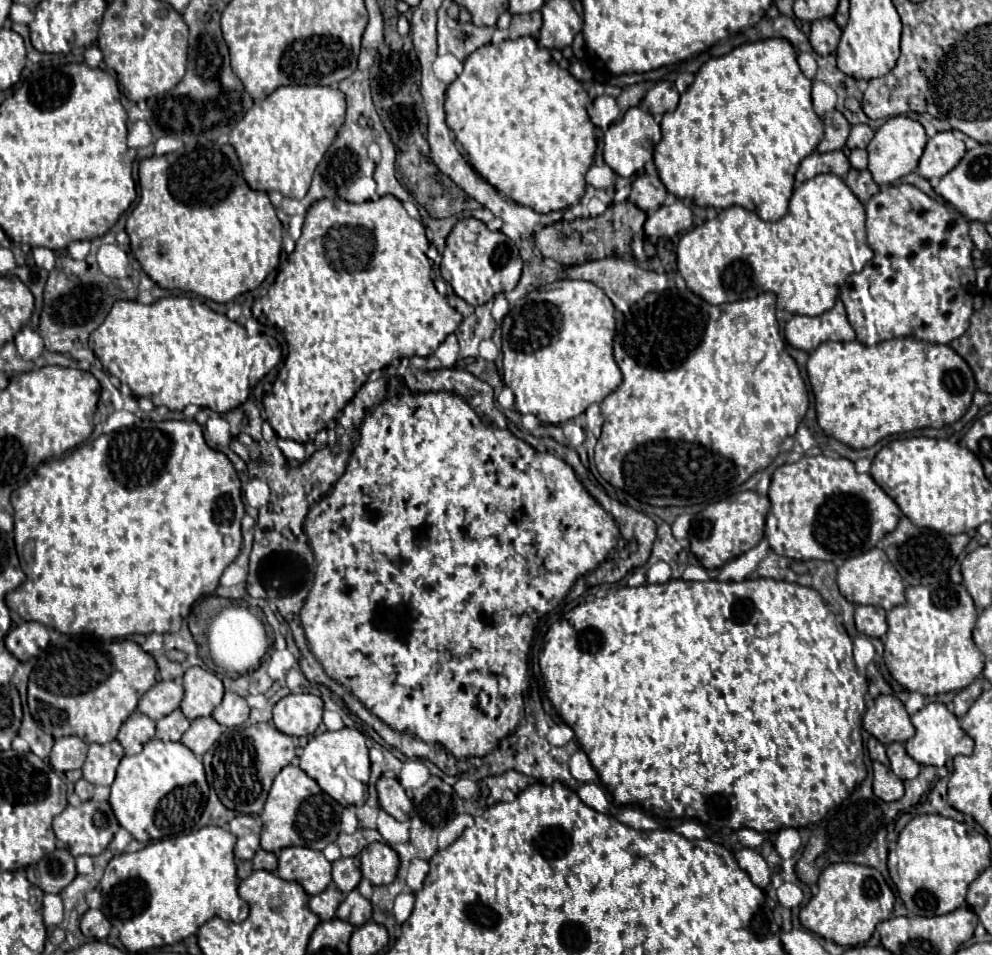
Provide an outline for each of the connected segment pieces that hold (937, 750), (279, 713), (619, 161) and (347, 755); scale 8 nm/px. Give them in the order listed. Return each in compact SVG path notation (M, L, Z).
M928 703L924 709L914 713L912 725L916 727L916 735L904 747L906 747L906 753L920 765L942 767L942 765L946 765L948 759L952 759L956 755L970 755L972 753L974 741L962 731L956 715L950 713L946 709L946 705L942 705L942 703Z
M310 693L286 695L274 707L274 725L278 731L292 737L308 737L322 723L324 703Z
M630 107L624 117L618 123L612 123L604 135L604 161L610 165L620 177L632 177L638 173L646 161L652 159L652 151L644 147L644 143L650 143L652 147L660 141L660 125L654 121L654 117L640 107Z
M340 729L340 731L326 731L322 735L314 735L308 745L302 749L302 755L300 755L300 767L322 787L322 791L326 791L332 799L336 799L338 803L342 805L348 805L342 797L344 793L344 779L338 777L334 771L338 765L346 765L348 769L348 775L362 781L364 785L368 783L368 777L370 777L370 759L368 759L368 747L366 747L366 739L360 731L356 729Z

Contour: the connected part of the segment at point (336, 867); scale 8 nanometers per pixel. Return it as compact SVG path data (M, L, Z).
M358 857L338 859L332 863L332 881L344 895L350 893L352 889L356 889L360 879L362 879L362 873L360 873L360 859Z

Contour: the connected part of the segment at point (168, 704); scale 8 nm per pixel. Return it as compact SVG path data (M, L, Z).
M182 677L176 679L161 679L154 687L150 687L138 701L138 711L148 715L150 719L158 721L180 707L184 697Z

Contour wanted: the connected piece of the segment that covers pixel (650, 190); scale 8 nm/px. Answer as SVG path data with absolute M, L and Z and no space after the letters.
M642 173L642 175L638 175L634 179L632 193L630 193L628 199L636 207L640 207L642 211L652 213L652 211L656 211L664 203L666 195L668 195L668 191L666 191L666 187L662 185L662 181L658 177L650 177L650 175Z

